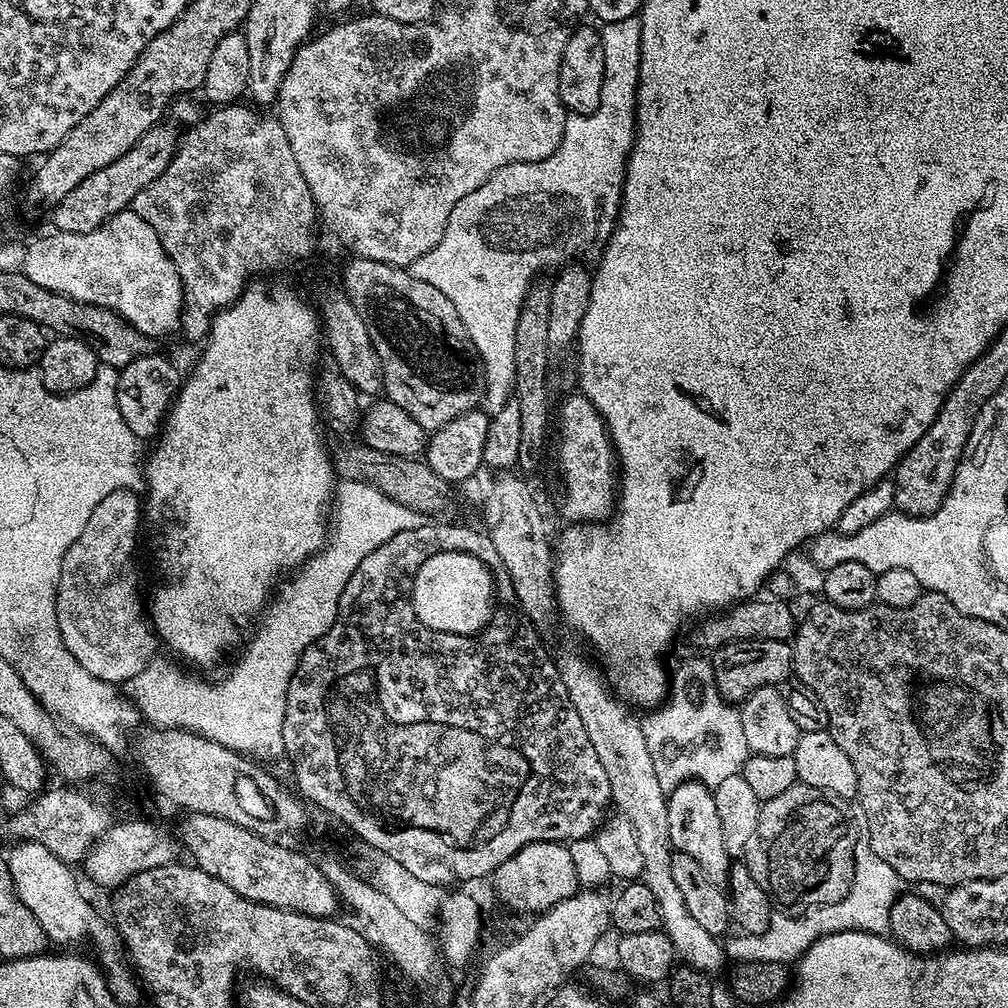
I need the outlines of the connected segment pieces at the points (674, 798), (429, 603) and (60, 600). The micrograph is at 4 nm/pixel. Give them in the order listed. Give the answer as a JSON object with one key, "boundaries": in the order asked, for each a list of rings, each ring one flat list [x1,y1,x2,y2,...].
{"boundaries":[[[696,780,682,782,674,791,667,793,666,823,670,826,669,845,682,854,690,854,698,867,714,882,714,886,724,888,728,882,728,871,732,869,734,858,726,850,722,839,722,822,714,807,712,789]],[[458,551,439,552,438,554,432,555,430,558,428,558,426,562,420,564,420,568,417,570,416,576,412,584,412,605,414,606,415,616,420,621,422,621,423,624,426,625,428,628,434,629,436,632,458,633,460,636,467,636,467,635,476,635,488,623,488,619,492,613,492,605,490,606,490,602,492,600,492,591,494,591,492,575,487,564,485,566,485,564,473,554,474,553,469,551,467,552,458,552]],[[127,487,116,488,106,494,106,498,98,502,98,506,94,506,94,514,90,514,86,530,78,534,78,538,62,558,62,570,56,591,58,630,62,634,62,642,66,642,66,650,70,650,70,654,74,654,80,665,90,670,90,674,94,674,94,678,117,686,127,685,138,674,149,671,148,663,156,652,156,644,158,648,158,637,146,615,146,604,140,601,140,568,136,565,142,500,128,491,132,490]]]}

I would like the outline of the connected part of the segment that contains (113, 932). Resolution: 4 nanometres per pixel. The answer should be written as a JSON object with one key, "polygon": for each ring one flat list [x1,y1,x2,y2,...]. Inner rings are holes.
{"polygon":[[20,842,16,849,6,856,8,869,14,878,14,886,20,894,20,901,38,918,38,924,48,935,49,941,60,944,76,944,83,936,89,936,96,943,96,956,103,975,108,976,108,988,120,1004,136,1004,142,995,142,988,137,983,138,976,130,963,125,944,119,932,109,921,103,920,96,913,96,908,80,893,76,880,72,877,73,869,62,862,46,846]]}

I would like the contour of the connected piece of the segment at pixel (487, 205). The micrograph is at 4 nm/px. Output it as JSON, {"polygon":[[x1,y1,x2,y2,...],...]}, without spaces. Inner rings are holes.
{"polygon":[[639,15,631,16,630,18,622,18,622,22,610,22,603,25,599,29,600,37,602,38,602,54,604,55,604,81,602,82,602,94,598,102,598,110,594,110,594,114,589,116,577,116,575,114,568,114,564,117,564,142,558,146,558,150,554,154,550,154,548,160,542,162,530,162,529,164,509,164,506,168,499,168,494,175,486,178,486,182,482,186,478,186,478,190,474,190,474,194,466,194,466,198,462,198,462,202,458,202,458,206,454,206,454,210,450,210,450,218,446,222,446,230,442,234,442,238,438,242,438,246,434,246,434,250,430,250,426,254,422,254,422,258,418,258,410,266,410,271,413,276,422,278,422,282,430,282,430,286,435,286,436,289,442,290,442,294,446,294,446,298,450,298,450,302,454,302,454,310,458,310,458,318,462,318,462,326,466,326,466,334,472,339,472,344,476,347,476,353,480,355,480,361,484,364,484,398,482,401,482,411,491,418,494,414,498,414,498,410,502,406,508,404,510,397,514,392,514,385,516,383,516,351,514,350,514,330,518,326,518,314,522,310,522,302,526,298,529,288,532,287,536,276,539,272,544,272,547,268,551,270,559,269,561,266,575,261,577,258,584,258,587,252,595,253,597,250,603,249,604,245,608,243,612,232,616,228,616,221,620,219,620,199,624,193,624,167,628,164,628,156,632,153,632,142,636,138,636,90,640,87,640,43,642,42,642,25,640,24]]}

